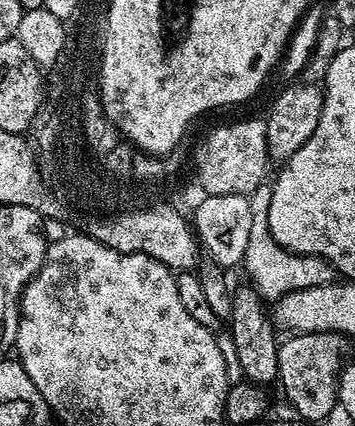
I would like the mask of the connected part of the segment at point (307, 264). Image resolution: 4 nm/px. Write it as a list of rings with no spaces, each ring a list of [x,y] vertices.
[[[262,184],[255,193],[249,194],[252,207],[252,235],[248,235],[248,251],[244,269],[250,272],[249,280],[263,299],[273,303],[286,293],[292,293],[297,289],[308,289],[317,285],[325,285],[331,280],[332,270],[330,264],[323,257],[313,257],[307,253],[289,253],[270,234],[268,227],[268,207],[272,189],[269,184]]]

